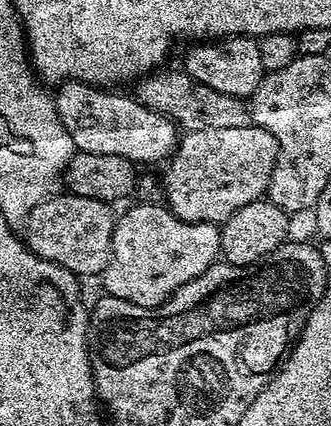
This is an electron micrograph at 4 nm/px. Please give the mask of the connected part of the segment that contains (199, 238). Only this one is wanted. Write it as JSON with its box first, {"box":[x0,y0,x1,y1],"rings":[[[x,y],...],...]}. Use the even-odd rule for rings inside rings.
{"box":[103,204,221,306],"rings":[[[134,204],[113,223],[111,260],[103,281],[104,293],[140,306],[159,306],[179,287],[195,280],[218,261],[221,232],[211,222],[185,222],[164,205]]]}

